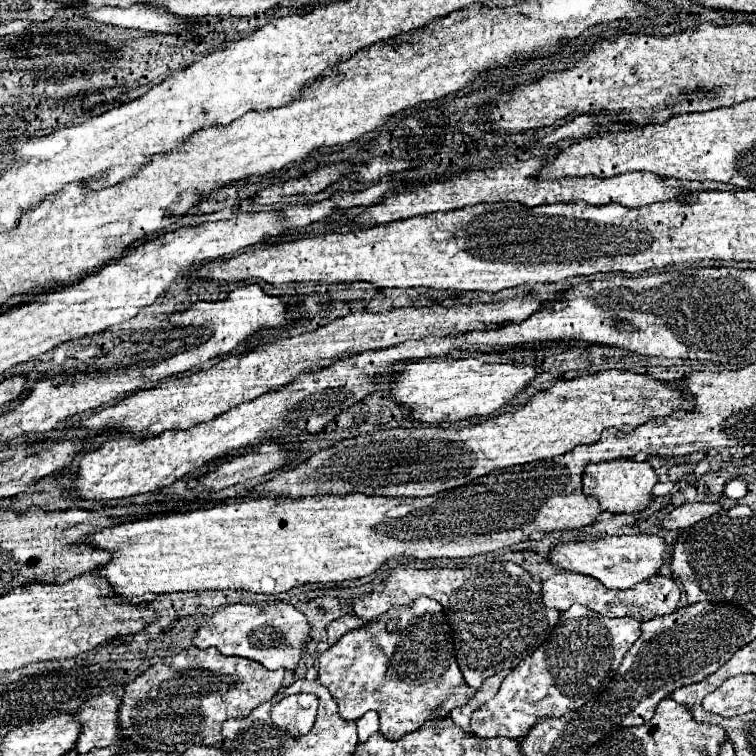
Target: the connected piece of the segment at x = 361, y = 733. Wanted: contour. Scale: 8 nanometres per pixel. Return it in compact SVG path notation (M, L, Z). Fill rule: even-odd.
M376 711L364 713L364 715L356 721L356 725L358 725L358 739L360 739L360 743L362 743L362 741L366 741L370 735L374 735L374 733L378 731L378 713L376 713Z

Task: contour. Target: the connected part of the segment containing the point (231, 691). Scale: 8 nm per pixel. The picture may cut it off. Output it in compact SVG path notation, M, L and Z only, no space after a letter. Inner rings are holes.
M188 647L186 651L152 665L148 671L136 677L136 683L126 685L120 707L120 725L132 743L166 753L184 753L192 745L216 745L222 741L222 723L228 717L248 715L260 703L268 701L280 691L282 679L284 671L268 671L256 661L220 655L220 651L214 647L208 647L204 651L198 647Z

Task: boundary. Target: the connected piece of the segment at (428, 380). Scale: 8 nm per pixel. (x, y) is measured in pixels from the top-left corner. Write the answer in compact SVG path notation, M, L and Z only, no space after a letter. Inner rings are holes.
M474 357L454 359L454 361L416 361L408 365L408 373L400 375L396 385L390 387L392 397L398 403L412 407L412 417L424 423L442 423L442 421L460 421L474 415L490 415L504 407L508 401L518 397L538 375L542 373L540 365L528 363L480 363Z

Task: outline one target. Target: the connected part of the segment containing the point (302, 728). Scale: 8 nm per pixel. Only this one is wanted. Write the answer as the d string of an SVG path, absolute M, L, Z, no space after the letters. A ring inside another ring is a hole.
M288 695L272 707L270 715L278 727L292 735L304 735L314 725L316 707L318 699L314 695Z

